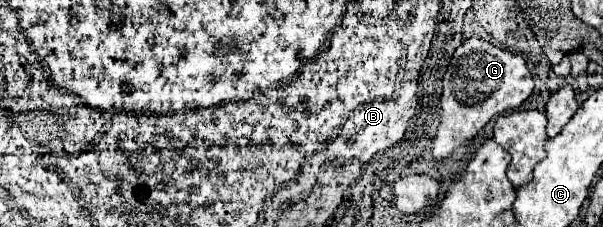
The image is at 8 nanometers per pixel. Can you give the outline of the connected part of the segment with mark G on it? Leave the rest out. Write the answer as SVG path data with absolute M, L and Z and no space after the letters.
M477 40L477 44L479 46L467 46L463 42L455 50L443 76L441 124L433 142L435 160L449 158L453 150L475 138L495 114L515 110L533 92L533 78L523 56L501 50L485 40Z

